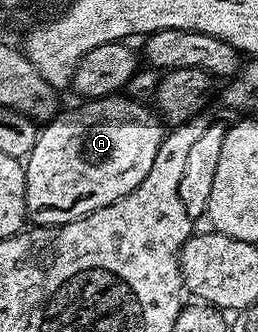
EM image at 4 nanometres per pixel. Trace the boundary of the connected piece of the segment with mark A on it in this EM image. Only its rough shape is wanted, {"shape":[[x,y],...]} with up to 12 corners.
{"shape":[[125,94],[79,103],[25,157],[31,225],[144,182],[164,124]]}

